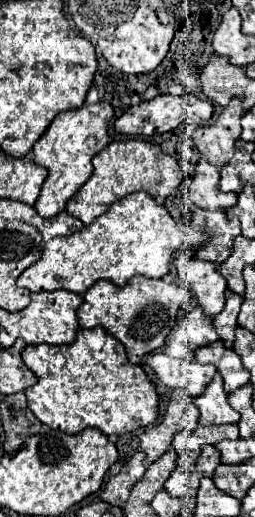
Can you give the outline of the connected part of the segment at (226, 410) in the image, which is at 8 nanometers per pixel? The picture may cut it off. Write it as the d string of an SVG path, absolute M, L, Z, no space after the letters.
M219 373L213 377L207 389L195 399L195 405L201 415L201 425L225 425L239 421L239 413L233 411L227 403L227 393L223 391L223 379L219 377Z

